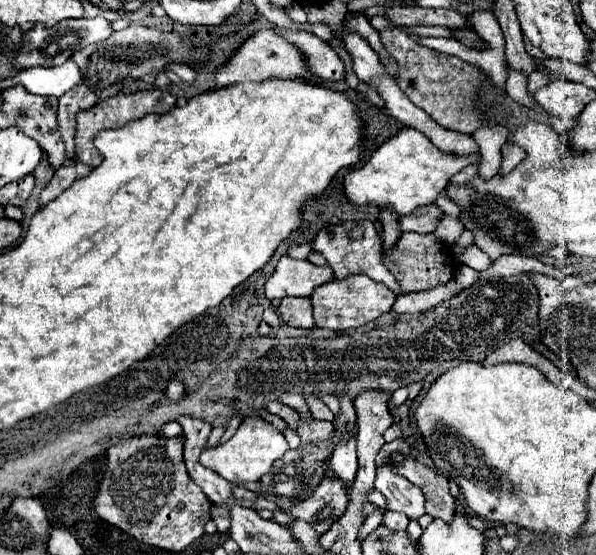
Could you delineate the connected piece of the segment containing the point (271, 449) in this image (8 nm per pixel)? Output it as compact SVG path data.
M249 416L241 422L241 426L233 434L233 438L229 438L225 444L217 444L215 448L205 450L199 456L199 462L205 468L209 468L209 470L217 472L219 476L223 476L225 480L229 480L231 484L243 486L245 482L261 480L261 476L265 476L269 472L271 464L275 460L279 460L287 450L289 450L287 440L271 422L261 420L257 416Z

